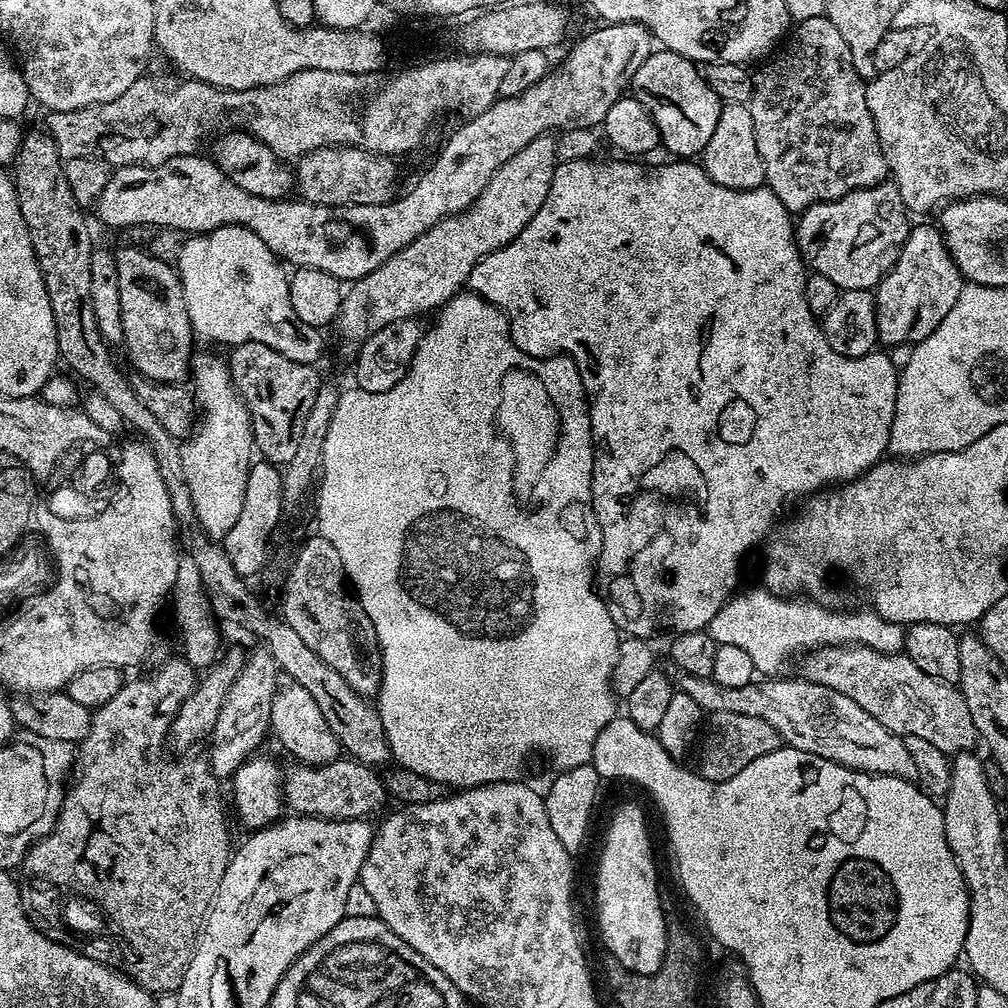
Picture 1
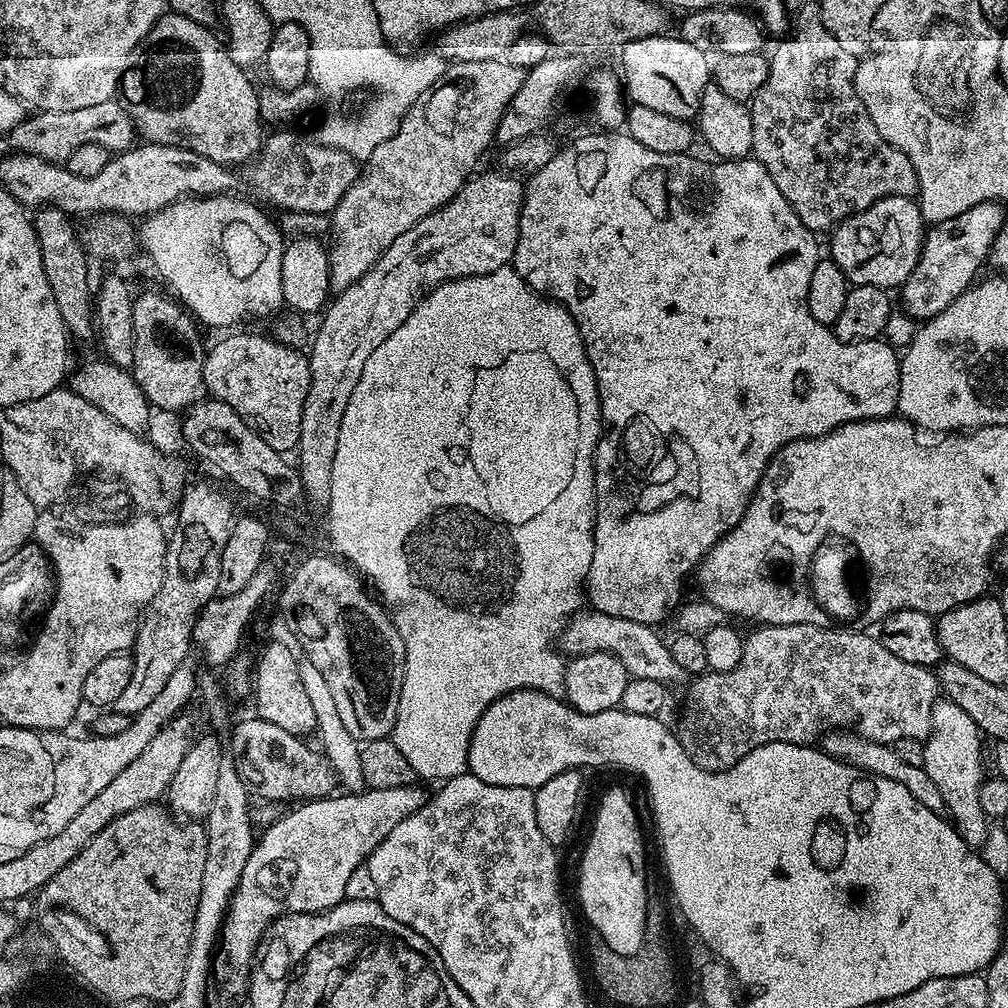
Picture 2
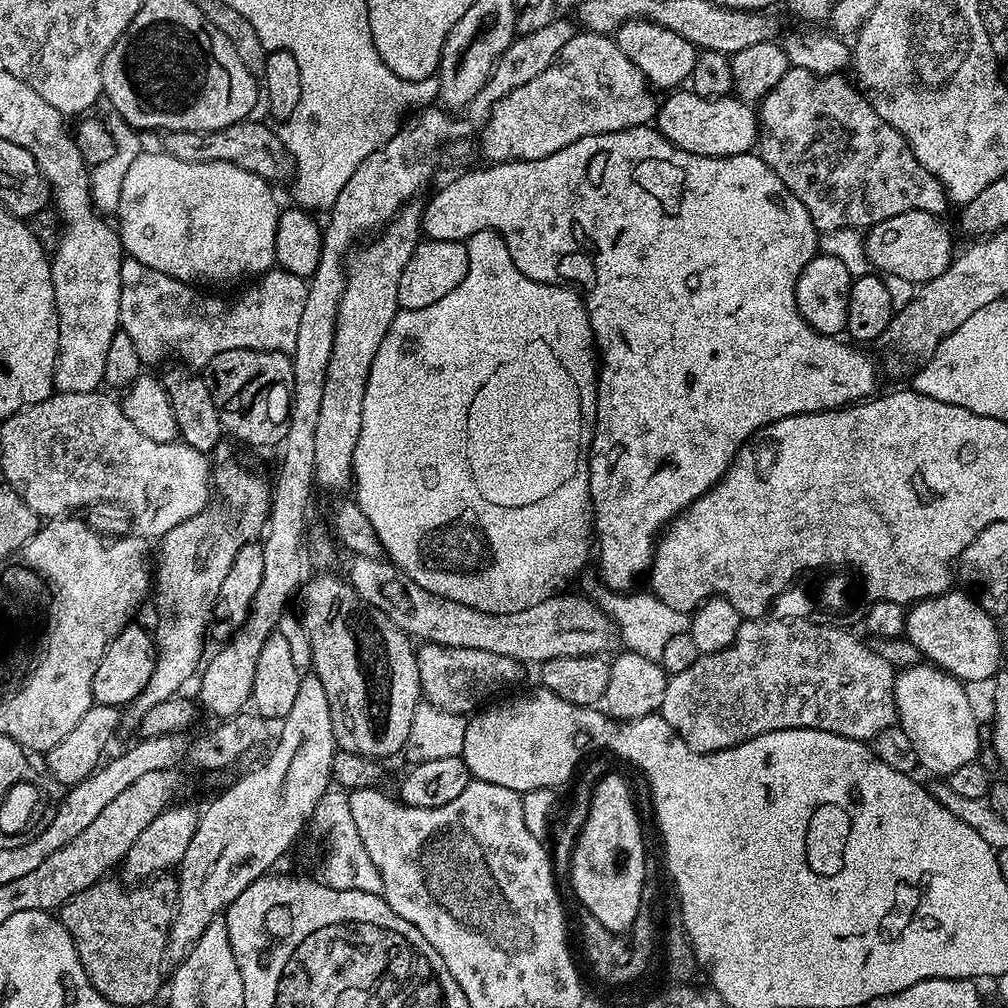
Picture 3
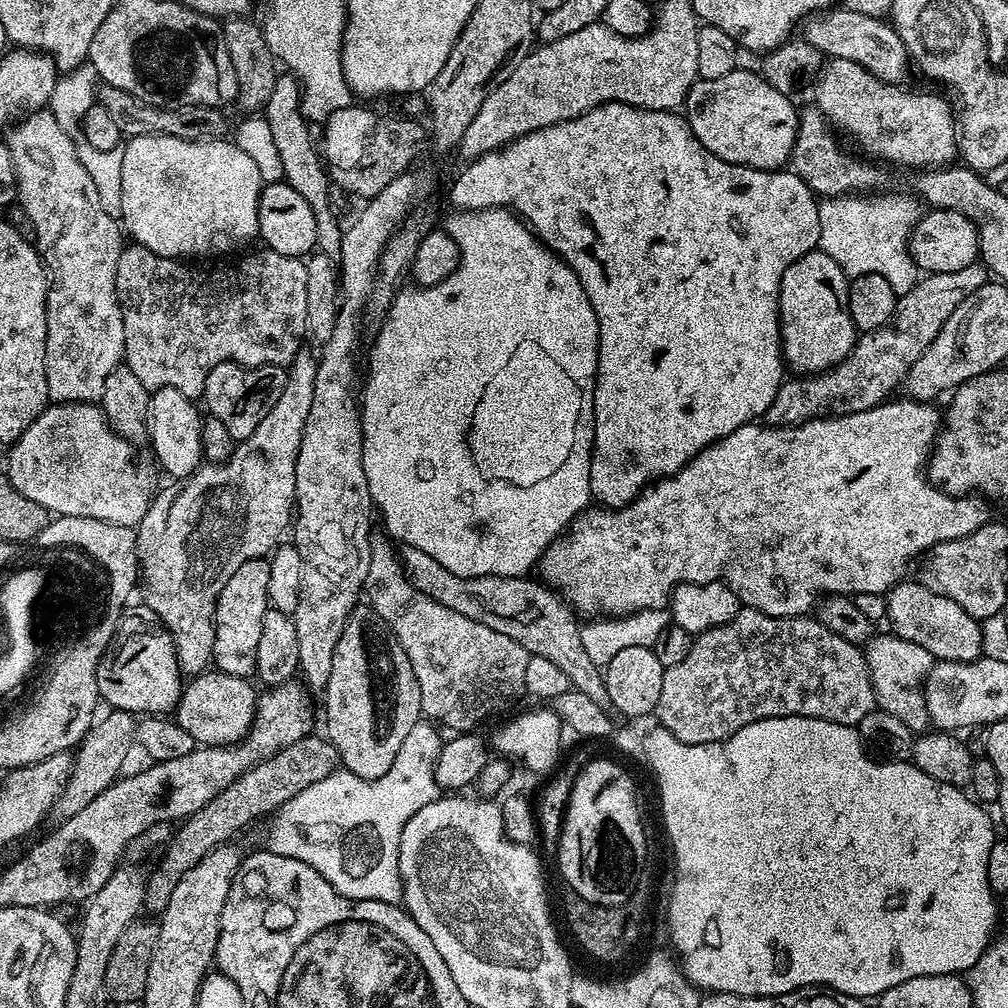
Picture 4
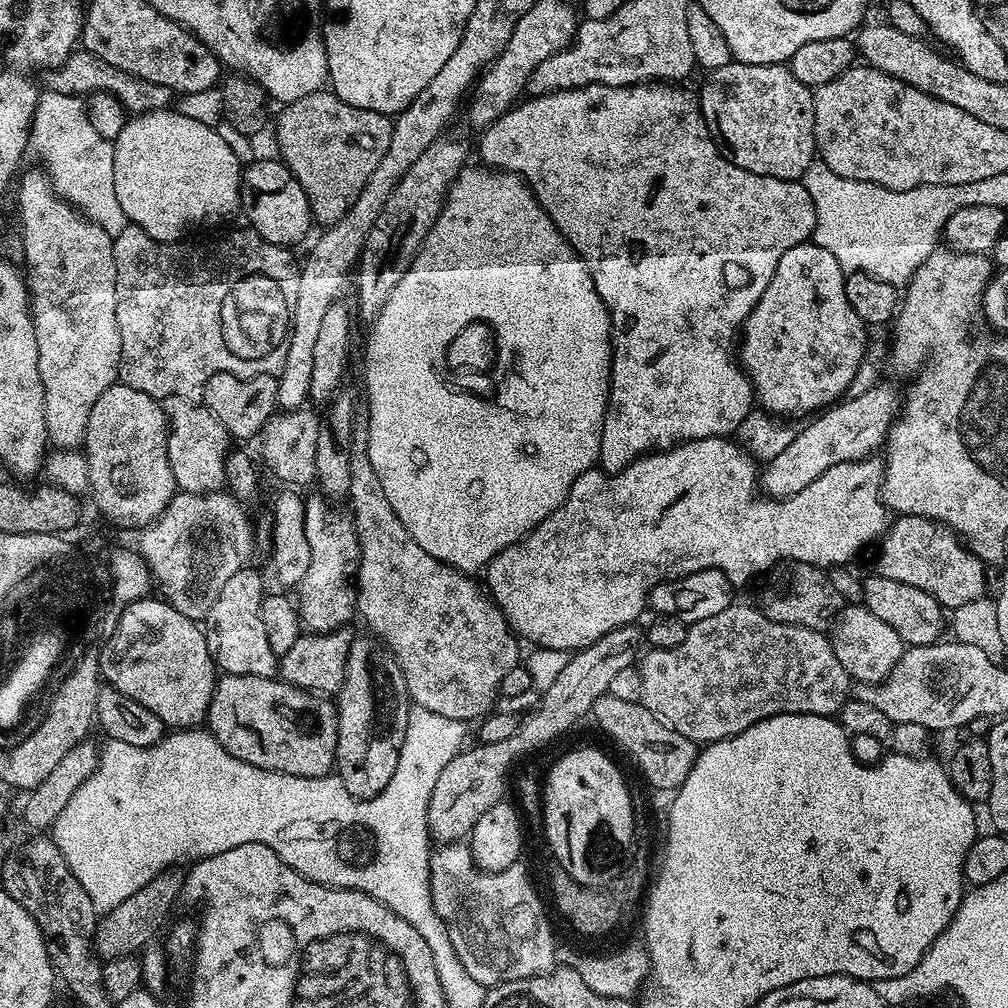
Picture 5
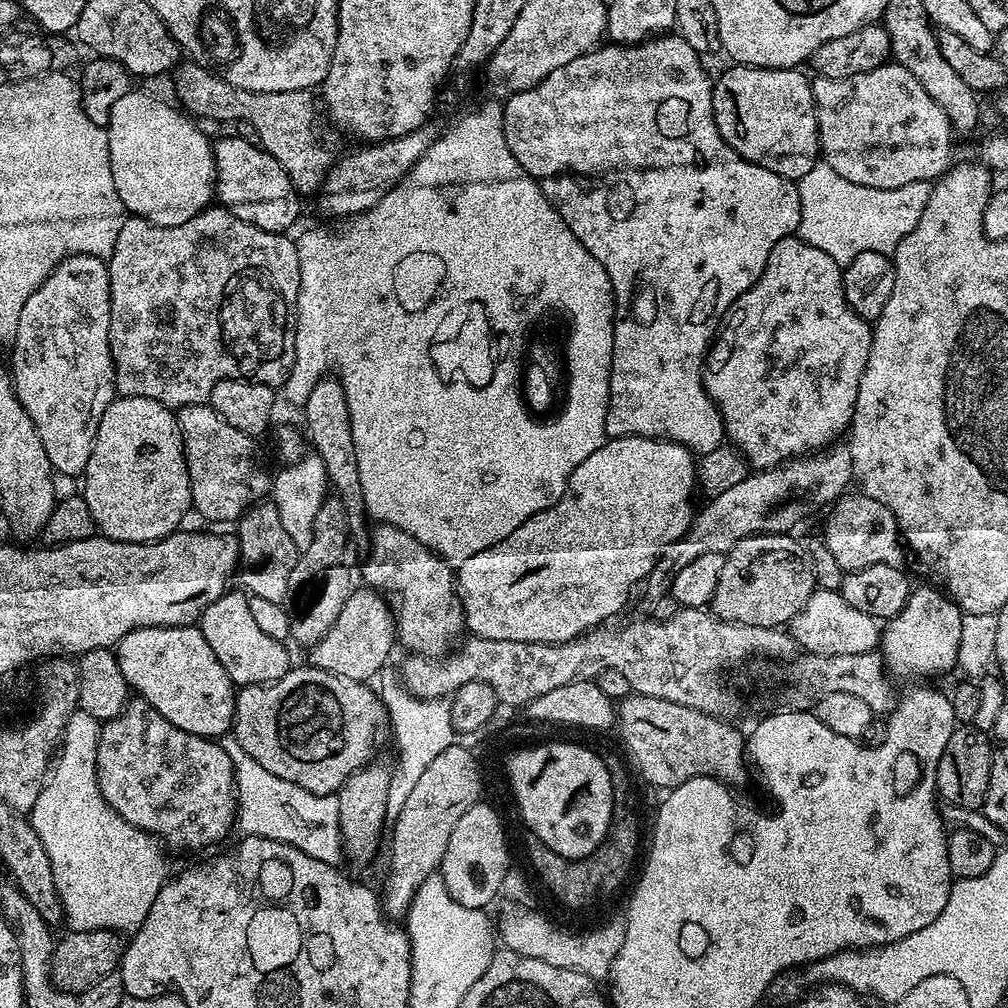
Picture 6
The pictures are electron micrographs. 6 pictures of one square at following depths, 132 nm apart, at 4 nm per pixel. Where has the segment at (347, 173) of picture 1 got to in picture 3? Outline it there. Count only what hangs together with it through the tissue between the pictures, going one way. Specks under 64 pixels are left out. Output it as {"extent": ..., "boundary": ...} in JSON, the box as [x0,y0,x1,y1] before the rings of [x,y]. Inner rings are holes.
{"extent":[162,118,289,182],"boundary":[[[249,118],[242,123],[235,123],[234,126],[212,132],[164,132],[162,148],[182,162],[230,162],[244,170],[250,170],[250,174],[258,174],[263,180],[277,182],[276,180],[282,179],[284,175],[285,177],[289,175],[289,165],[284,163],[275,131],[254,121],[255,119]]]}

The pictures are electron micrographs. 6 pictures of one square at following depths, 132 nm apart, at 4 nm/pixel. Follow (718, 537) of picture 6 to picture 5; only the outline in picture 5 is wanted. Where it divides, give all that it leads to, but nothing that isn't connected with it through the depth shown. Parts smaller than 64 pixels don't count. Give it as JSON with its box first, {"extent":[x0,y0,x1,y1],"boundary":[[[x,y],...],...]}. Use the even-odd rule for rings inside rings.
{"extent":[762,382,898,498],"boundary":[[[878,382],[866,394],[841,399],[826,411],[817,415],[810,424],[797,431],[794,442],[778,454],[778,458],[767,461],[762,470],[762,488],[769,497],[783,498],[806,490],[814,478],[826,474],[830,466],[842,462],[866,460],[876,447],[883,445],[888,429],[898,415],[898,396],[890,385]]]}

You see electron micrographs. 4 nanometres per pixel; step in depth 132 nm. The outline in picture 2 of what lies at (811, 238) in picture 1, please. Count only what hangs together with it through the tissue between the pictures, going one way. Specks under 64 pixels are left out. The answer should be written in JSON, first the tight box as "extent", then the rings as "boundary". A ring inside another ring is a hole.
{"extent":[830,196,926,290],"boundary":[[[891,196],[872,204],[854,216],[848,216],[830,233],[832,239],[831,260],[844,272],[849,285],[878,286],[889,290],[899,289],[910,278],[924,246],[926,221],[920,213],[920,205],[911,196]]]}

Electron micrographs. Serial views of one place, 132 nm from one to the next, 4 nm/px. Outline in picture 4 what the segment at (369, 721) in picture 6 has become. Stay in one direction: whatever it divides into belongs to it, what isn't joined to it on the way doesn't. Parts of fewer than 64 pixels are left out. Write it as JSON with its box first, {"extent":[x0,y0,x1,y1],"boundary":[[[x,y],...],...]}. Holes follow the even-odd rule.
{"extent":[174,670,258,748],"boundary":[[[206,670],[200,673],[181,691],[174,710],[176,722],[201,747],[219,748],[225,744],[237,744],[251,728],[258,705],[258,692],[248,683],[245,677],[231,676],[225,672]]]}

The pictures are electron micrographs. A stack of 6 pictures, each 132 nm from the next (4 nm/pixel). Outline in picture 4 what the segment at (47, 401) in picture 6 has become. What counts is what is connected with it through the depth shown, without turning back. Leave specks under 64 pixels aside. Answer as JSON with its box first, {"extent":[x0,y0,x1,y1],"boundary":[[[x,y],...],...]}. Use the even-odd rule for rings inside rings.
{"extent":[8,111,126,404],"boundary":[[[52,111],[31,112],[15,121],[8,130],[8,158],[16,175],[18,203],[29,216],[36,250],[50,277],[46,298],[48,399],[57,404],[95,404],[102,398],[106,378],[110,378],[115,368],[121,367],[124,359],[124,327],[116,297],[116,267],[120,249],[126,244],[122,224],[117,217],[102,210],[94,178],[86,174],[86,166],[82,166],[76,152],[77,141],[58,126],[58,118],[54,118]]]}

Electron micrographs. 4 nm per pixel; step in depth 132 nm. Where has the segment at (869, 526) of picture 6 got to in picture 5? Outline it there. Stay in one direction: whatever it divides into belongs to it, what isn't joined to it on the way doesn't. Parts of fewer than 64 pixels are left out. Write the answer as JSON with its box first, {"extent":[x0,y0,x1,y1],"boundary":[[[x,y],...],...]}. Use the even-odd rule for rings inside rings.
{"extent":[875,515,989,610],"boundary":[[[897,515],[888,531],[880,537],[878,547],[875,575],[926,590],[926,594],[933,596],[945,610],[985,599],[989,569],[984,561],[979,560],[951,528],[945,528],[935,520],[927,520],[925,516]]]}

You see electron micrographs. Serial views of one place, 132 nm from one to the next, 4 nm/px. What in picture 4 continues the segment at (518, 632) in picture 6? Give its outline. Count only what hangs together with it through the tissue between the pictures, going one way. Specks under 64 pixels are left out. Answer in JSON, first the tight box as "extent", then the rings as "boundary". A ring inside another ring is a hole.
{"extent":[538,398,990,618],"boundary":[[[889,398],[883,404],[875,404],[870,410],[862,410],[858,414],[846,414],[845,416],[830,416],[827,420],[811,420],[805,424],[794,424],[791,426],[769,426],[764,422],[753,422],[742,426],[738,430],[734,430],[734,434],[726,434],[726,438],[722,438],[717,444],[711,444],[706,450],[702,450],[699,454],[688,463],[681,472],[675,472],[673,476],[667,476],[664,480],[658,480],[654,484],[649,484],[647,488],[641,491],[636,499],[632,500],[623,508],[605,508],[603,506],[589,506],[575,517],[567,525],[563,536],[557,536],[553,540],[545,552],[540,555],[538,565],[538,576],[543,583],[549,588],[555,590],[563,599],[567,600],[569,605],[577,613],[583,614],[588,618],[607,618],[609,616],[628,616],[631,612],[641,612],[642,610],[658,610],[659,608],[667,609],[672,599],[672,591],[680,584],[709,584],[710,582],[720,582],[725,584],[730,590],[734,590],[734,594],[740,599],[741,605],[745,608],[753,608],[759,612],[765,612],[771,616],[802,616],[813,611],[812,599],[816,596],[816,588],[823,594],[831,594],[834,596],[846,596],[854,598],[858,594],[878,594],[884,596],[887,592],[899,584],[901,580],[909,575],[908,567],[915,565],[926,553],[930,551],[936,544],[942,542],[950,542],[954,538],[962,538],[966,534],[970,534],[974,530],[978,530],[982,525],[989,523],[988,507],[990,507],[987,499],[981,498],[976,494],[967,496],[951,496],[949,492],[943,492],[940,488],[935,488],[928,480],[926,471],[928,466],[928,458],[932,455],[932,450],[936,446],[936,437],[940,435],[942,427],[942,412],[941,409],[936,409],[937,406],[932,402],[923,400],[914,400],[911,398],[903,398],[904,400],[896,400],[897,398]]]}

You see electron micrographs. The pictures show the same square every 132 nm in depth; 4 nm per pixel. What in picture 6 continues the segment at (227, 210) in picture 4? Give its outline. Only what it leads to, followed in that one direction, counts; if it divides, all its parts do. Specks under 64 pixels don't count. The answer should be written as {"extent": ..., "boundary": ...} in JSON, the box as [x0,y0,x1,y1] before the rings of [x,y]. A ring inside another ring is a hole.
{"extent":[106,90,216,226],"boundary":[[[133,90],[118,98],[118,103],[110,110],[106,125],[110,146],[110,174],[114,174],[114,190],[118,190],[118,198],[122,198],[125,213],[140,216],[160,226],[181,225],[209,207],[214,200],[216,182],[213,141],[195,119],[185,115],[175,103],[172,104],[148,92]]]}

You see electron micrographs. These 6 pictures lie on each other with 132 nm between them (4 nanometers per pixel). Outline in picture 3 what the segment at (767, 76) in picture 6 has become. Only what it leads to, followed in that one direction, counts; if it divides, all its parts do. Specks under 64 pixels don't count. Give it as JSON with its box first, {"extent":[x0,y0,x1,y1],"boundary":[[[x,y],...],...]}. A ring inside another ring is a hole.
{"extent":[654,90,760,156],"boundary":[[[676,90],[665,96],[656,109],[654,127],[674,146],[699,156],[737,156],[757,147],[760,121],[751,103],[735,95],[699,96],[691,90]]]}

